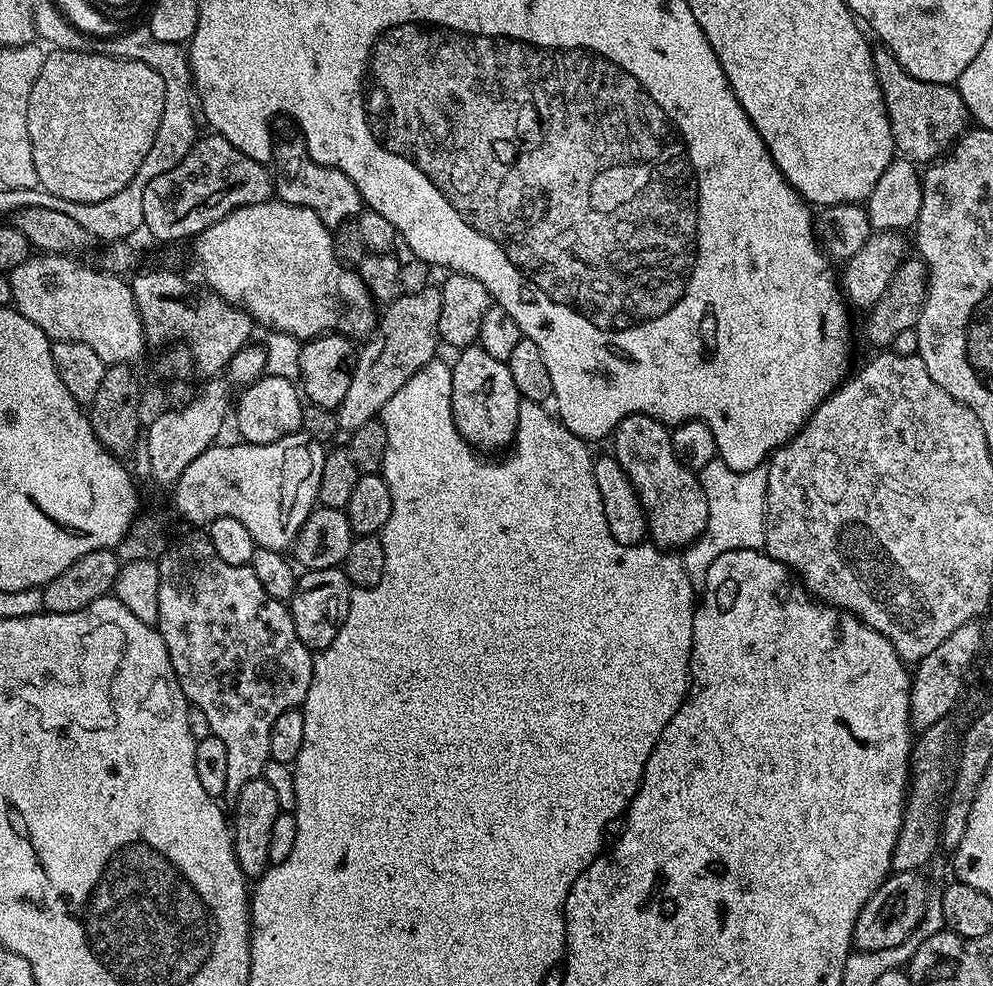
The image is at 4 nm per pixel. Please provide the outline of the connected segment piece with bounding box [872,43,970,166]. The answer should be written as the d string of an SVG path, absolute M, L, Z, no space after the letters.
M877 43L873 47L872 61L896 143L895 151L920 166L940 159L970 124L968 107L962 102L960 93L951 84L922 82L914 78L885 44Z

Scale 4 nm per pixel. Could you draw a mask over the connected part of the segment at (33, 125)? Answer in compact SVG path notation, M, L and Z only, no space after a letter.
M52 50L45 55L44 65L33 90L30 91L27 125L39 187L66 202L93 204L118 194L138 174L138 166L150 154L158 126L164 121L166 86L158 70L150 70L146 62L131 61L132 92L112 77L113 61L103 52L66 52Z

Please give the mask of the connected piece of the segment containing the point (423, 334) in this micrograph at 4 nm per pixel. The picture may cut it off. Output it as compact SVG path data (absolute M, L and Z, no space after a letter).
M429 286L420 292L401 293L394 303L387 305L382 319L373 329L370 339L361 345L357 353L354 374L351 376L350 387L339 407L336 409L337 430L333 445L347 447L354 431L366 422L375 419L386 402L390 400L426 364L435 359L437 348L440 347L440 331L438 330L439 315L442 312L442 298L439 287Z

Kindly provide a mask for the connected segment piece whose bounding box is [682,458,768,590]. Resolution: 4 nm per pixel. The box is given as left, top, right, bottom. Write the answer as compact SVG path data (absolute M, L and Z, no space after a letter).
M717 458L714 462L710 462L710 466L703 468L698 475L702 490L706 494L706 502L708 503L708 525L693 544L683 549L682 559L692 587L700 590L703 589L706 582L706 574L710 570L714 558L718 558L730 550L742 550L743 548L763 549L764 503L766 502L766 490L768 489L768 469L761 466L759 468L751 468L745 472L739 472L731 468L726 461Z

